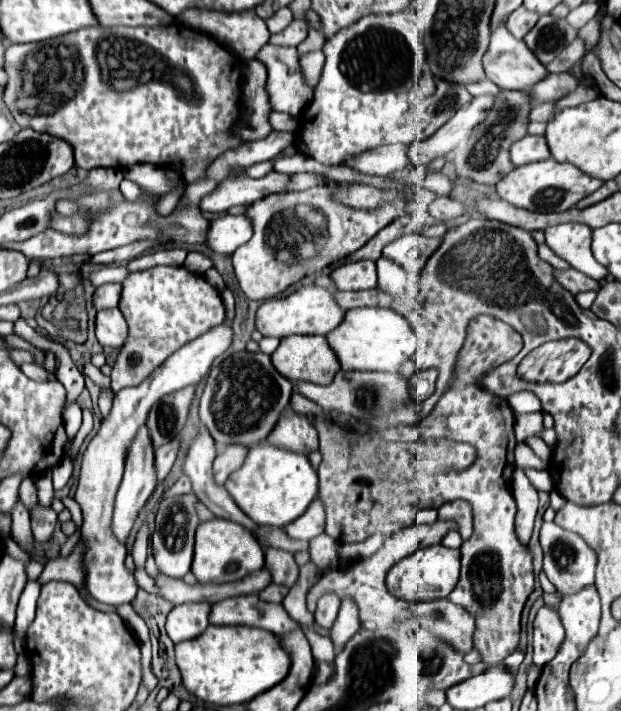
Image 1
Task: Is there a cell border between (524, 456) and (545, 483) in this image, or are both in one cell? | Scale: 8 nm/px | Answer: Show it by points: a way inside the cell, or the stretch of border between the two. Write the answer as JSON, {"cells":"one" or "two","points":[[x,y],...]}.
{"cells":"two","points":[[523,469],[525,467],[531,467],[539,471],[548,472]]}

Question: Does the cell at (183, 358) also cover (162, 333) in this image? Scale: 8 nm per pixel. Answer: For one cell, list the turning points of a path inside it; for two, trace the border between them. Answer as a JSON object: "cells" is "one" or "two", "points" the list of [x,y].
{"cells":"two","points":[[148,378],[159,366],[165,363],[165,360],[171,354],[177,352],[179,348],[188,344],[191,340],[196,340],[205,332],[211,330]]}

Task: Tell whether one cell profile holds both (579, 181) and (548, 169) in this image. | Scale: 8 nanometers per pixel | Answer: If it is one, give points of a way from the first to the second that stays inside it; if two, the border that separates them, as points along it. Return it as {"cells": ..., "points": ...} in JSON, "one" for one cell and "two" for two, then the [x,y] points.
{"cells":"one","points":[[560,180]]}

